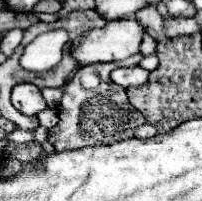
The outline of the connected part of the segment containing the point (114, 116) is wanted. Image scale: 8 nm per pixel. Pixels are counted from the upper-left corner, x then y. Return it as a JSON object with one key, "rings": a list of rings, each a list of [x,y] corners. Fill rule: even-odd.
{"rings":[[[141,52],[120,62],[107,64],[91,64],[83,66],[75,72],[75,76],[65,84],[59,112],[59,124],[49,130],[49,142],[55,146],[57,152],[61,150],[75,150],[93,144],[113,144],[119,140],[133,138],[137,126],[145,124],[143,114],[129,106],[127,94],[123,86],[115,86],[109,74],[119,66],[138,65],[143,59]]]}

